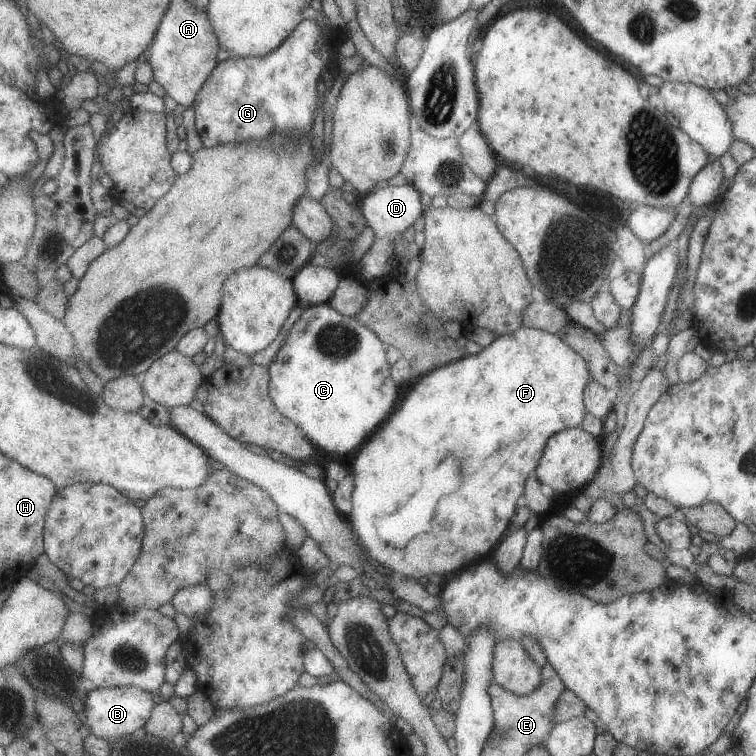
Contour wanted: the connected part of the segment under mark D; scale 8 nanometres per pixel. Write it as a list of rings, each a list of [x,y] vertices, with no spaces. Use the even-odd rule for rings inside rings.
[[[408,182],[406,185],[388,185],[384,189],[374,190],[362,200],[364,215],[377,235],[375,244],[362,258],[361,272],[367,280],[383,278],[385,274],[389,274],[393,270],[398,238],[415,224],[415,220],[419,216],[424,216],[427,208],[423,206],[419,192],[420,190],[413,183]]]

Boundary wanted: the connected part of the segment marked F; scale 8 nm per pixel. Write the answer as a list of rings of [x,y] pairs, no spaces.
[[[525,326],[519,327],[512,333],[500,335],[491,346],[484,348],[479,354],[466,355],[463,360],[446,364],[427,376],[417,378],[415,388],[411,388],[411,392],[405,396],[405,400],[401,400],[401,406],[397,408],[395,414],[389,416],[387,424],[380,426],[377,434],[371,436],[361,447],[353,461],[354,509],[348,520],[358,534],[361,544],[367,548],[372,560],[393,574],[418,579],[423,576],[431,576],[431,574],[440,576],[455,574],[471,564],[485,560],[491,552],[495,552],[495,546],[498,546],[507,536],[509,533],[507,530],[512,528],[511,516],[515,510],[515,500],[523,494],[523,484],[528,479],[529,472],[536,470],[545,443],[556,432],[577,427],[581,423],[583,415],[586,413],[583,391],[589,379],[590,374],[582,356],[579,356],[565,340],[561,340],[552,333]]]

